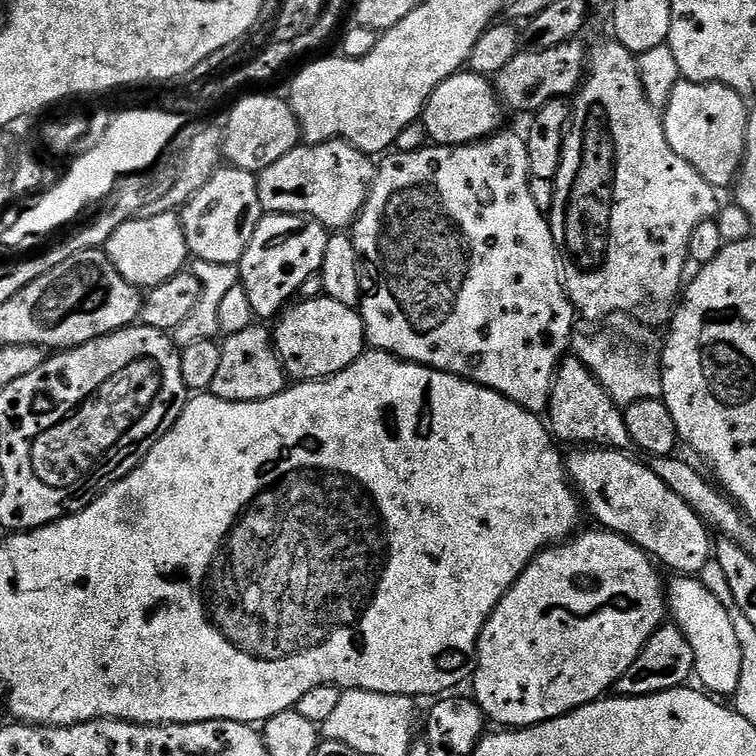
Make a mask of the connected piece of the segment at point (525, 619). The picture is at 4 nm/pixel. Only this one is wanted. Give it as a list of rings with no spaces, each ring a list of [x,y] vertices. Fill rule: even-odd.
[[[595,530],[596,532],[584,532],[573,535],[571,538],[553,544],[550,548],[536,555],[526,566],[526,570],[514,582],[514,586],[498,602],[498,606],[490,614],[490,618],[484,623],[484,629],[480,631],[480,637],[476,643],[476,655],[474,657],[474,675],[471,677],[470,689],[478,707],[483,710],[485,717],[492,720],[496,726],[503,726],[508,730],[533,728],[535,724],[545,724],[547,720],[553,720],[559,716],[565,716],[567,712],[573,712],[584,704],[591,704],[599,700],[605,694],[611,693],[616,687],[618,678],[634,666],[638,654],[646,646],[650,637],[665,623],[666,617],[666,580],[660,577],[661,569],[657,567],[651,556],[641,550],[634,542],[630,542],[617,532],[607,530]]]

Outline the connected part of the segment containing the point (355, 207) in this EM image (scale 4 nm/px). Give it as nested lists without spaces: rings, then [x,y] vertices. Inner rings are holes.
[[[328,140],[325,144],[305,143],[290,154],[278,158],[274,166],[266,166],[257,175],[258,198],[265,213],[285,216],[311,216],[313,220],[329,230],[344,230],[356,223],[357,216],[364,208],[368,192],[372,188],[372,179],[376,177],[377,165],[372,164],[373,157],[360,152],[353,144],[342,140]]]

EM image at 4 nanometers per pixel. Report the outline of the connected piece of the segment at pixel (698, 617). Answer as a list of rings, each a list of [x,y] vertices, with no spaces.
[[[676,578],[670,584],[670,612],[674,617],[676,627],[682,630],[682,634],[696,655],[696,663],[698,665],[698,680],[705,684],[703,687],[707,689],[713,697],[724,698],[720,696],[735,697],[738,690],[738,680],[742,678],[742,650],[738,646],[738,638],[734,634],[734,622],[730,622],[730,614],[728,613],[728,605],[722,599],[719,600],[700,578]]]

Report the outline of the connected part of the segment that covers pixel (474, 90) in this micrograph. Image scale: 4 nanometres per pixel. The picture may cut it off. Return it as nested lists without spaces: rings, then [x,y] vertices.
[[[461,70],[432,91],[428,105],[424,108],[422,123],[433,145],[475,144],[501,127],[500,112],[502,105],[493,81],[487,76],[479,76],[477,72]]]

